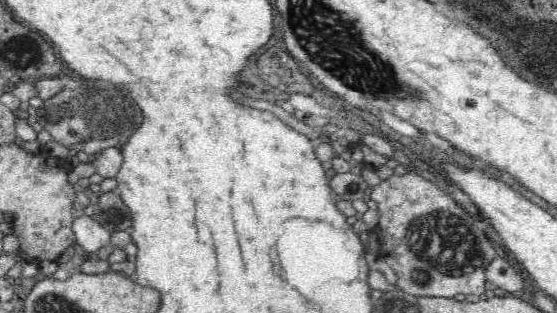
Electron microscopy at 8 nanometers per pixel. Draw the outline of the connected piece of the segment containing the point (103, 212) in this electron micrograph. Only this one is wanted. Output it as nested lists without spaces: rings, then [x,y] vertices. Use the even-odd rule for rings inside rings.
[[[118,191],[100,193],[95,197],[92,208],[93,219],[106,227],[111,233],[115,231],[131,232],[132,215]]]

